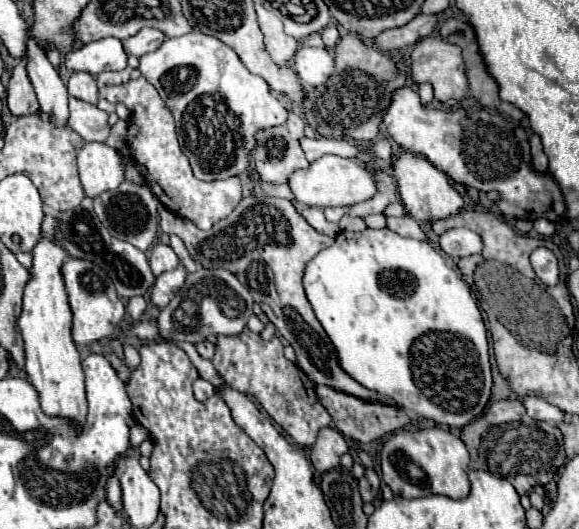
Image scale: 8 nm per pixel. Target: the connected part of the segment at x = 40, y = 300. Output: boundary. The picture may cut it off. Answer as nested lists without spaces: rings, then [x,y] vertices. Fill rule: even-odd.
[[[48,212],[42,220],[40,240],[32,250],[32,278],[24,288],[24,306],[18,318],[26,354],[24,370],[28,374],[28,380],[38,390],[42,410],[48,416],[64,416],[74,420],[76,424],[82,424],[86,418],[84,372],[80,366],[80,354],[72,340],[72,312],[62,280],[62,264],[66,252],[62,252],[62,248],[54,244],[54,232],[58,232],[58,216]]]

